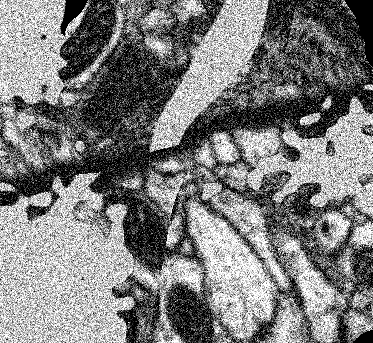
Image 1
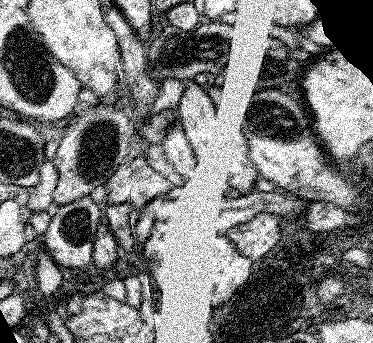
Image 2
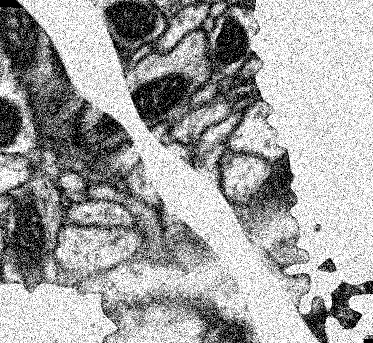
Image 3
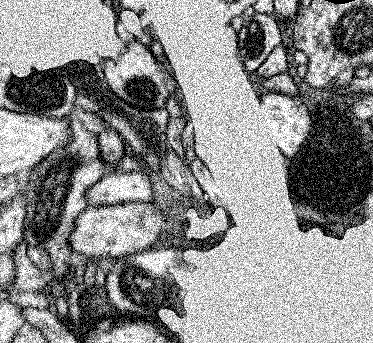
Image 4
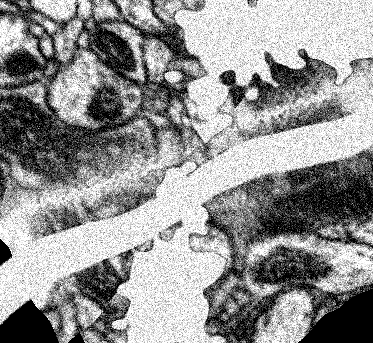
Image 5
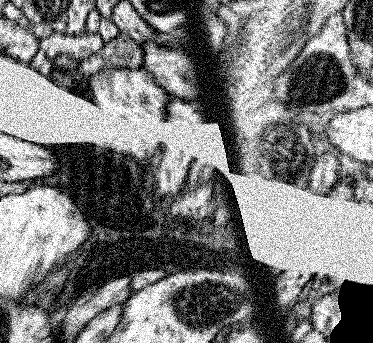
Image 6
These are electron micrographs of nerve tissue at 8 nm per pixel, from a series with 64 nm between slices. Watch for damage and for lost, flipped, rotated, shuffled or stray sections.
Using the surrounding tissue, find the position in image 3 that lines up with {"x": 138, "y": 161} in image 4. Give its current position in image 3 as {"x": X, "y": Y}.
{"x": 100, "y": 190}

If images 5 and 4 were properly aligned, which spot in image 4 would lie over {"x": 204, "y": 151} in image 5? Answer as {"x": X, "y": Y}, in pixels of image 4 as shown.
{"x": 167, "y": 174}

